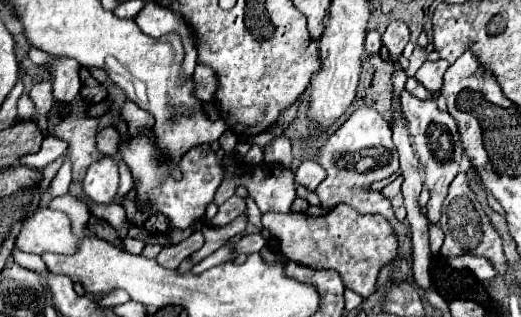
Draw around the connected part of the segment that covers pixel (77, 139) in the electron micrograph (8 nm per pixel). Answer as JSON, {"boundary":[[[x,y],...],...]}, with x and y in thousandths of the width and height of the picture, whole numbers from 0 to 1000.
{"boundary":[[[148,309],[148,328],[136,334],[136,360],[113,385],[113,397],[102,404],[106,429],[132,448],[136,479],[136,524],[140,524],[140,568],[159,568],[163,536],[198,498],[194,479],[182,467],[182,423],[186,423],[186,372],[163,366],[163,328],[155,309]]]}

